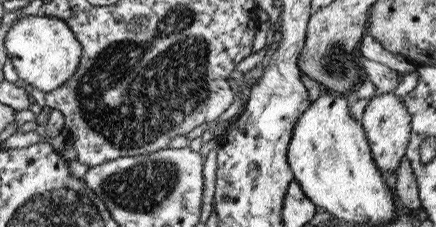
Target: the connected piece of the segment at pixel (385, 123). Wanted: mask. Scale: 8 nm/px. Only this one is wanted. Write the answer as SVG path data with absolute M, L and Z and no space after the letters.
M394 91L372 96L366 104L360 122L368 138L368 143L370 143L374 161L388 178L393 178L396 175L399 163L407 152L411 138L411 121L412 116L402 97L395 95Z

